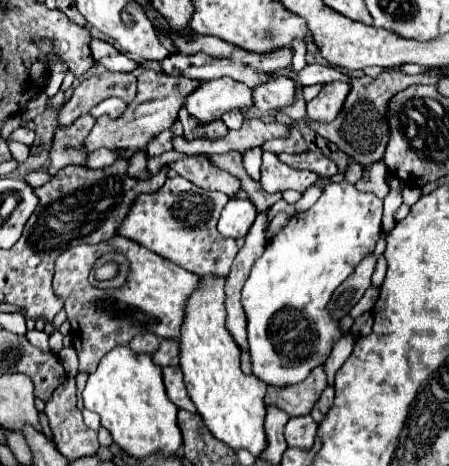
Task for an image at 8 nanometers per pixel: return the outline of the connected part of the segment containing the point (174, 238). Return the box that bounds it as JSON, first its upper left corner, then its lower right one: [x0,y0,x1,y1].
[117,176,237,276]

